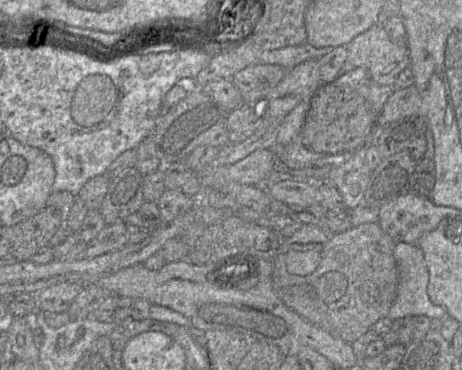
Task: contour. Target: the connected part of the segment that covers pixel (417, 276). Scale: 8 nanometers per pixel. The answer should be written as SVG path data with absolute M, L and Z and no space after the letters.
M397 242L394 249L399 281L395 300L387 317L391 321L406 316L445 319L446 310L431 302L427 294L429 272L421 249L416 244Z

